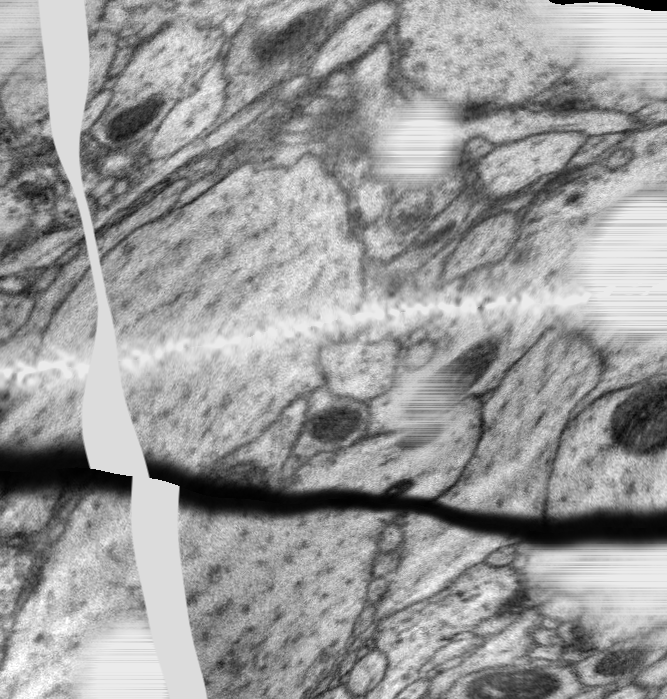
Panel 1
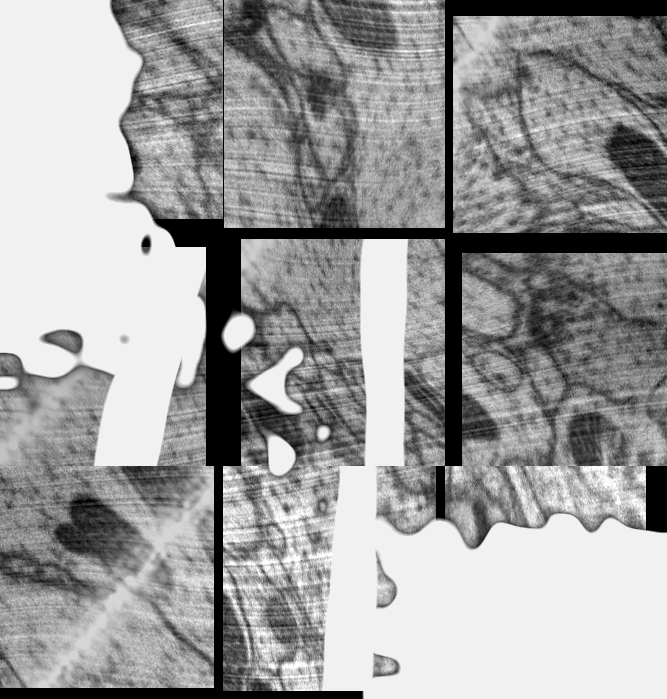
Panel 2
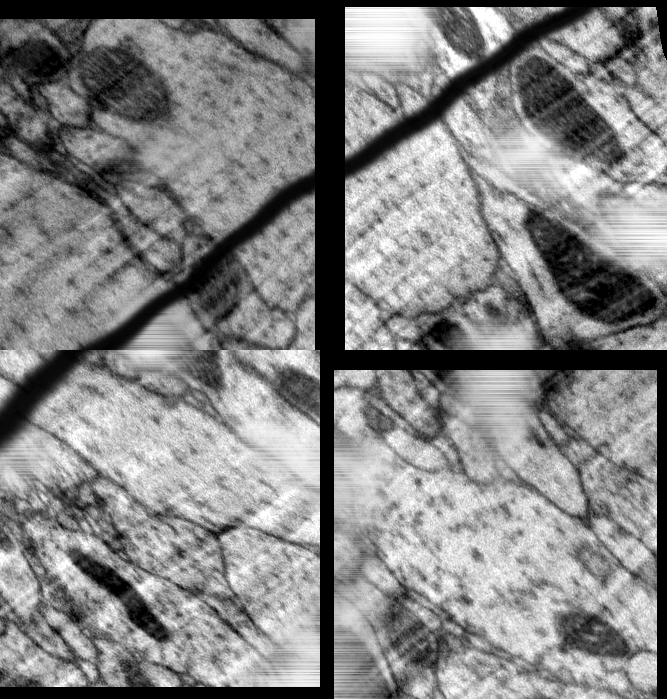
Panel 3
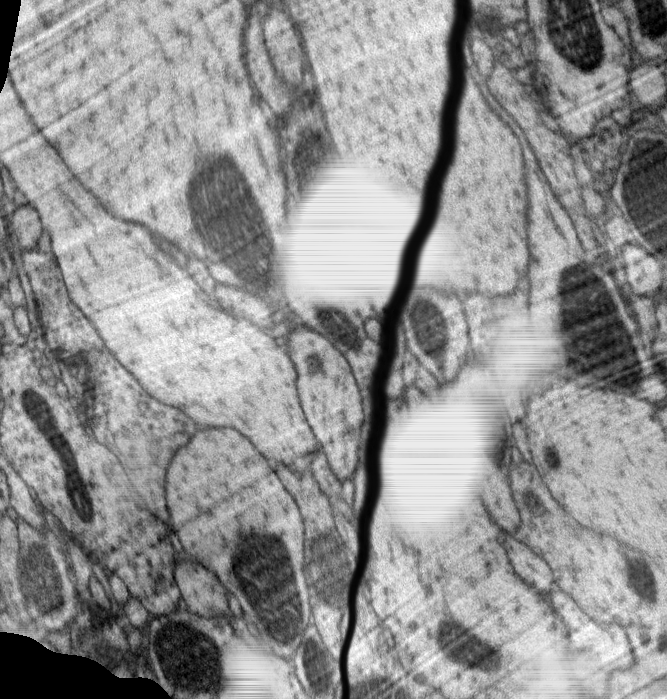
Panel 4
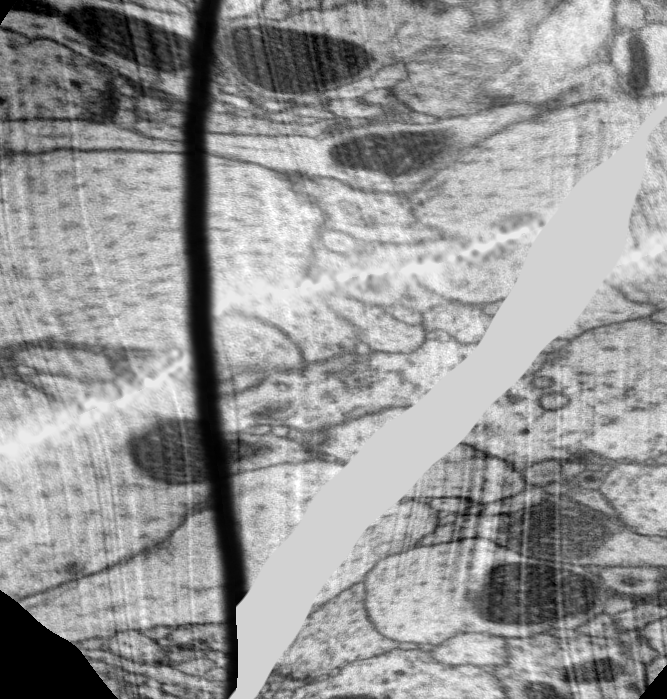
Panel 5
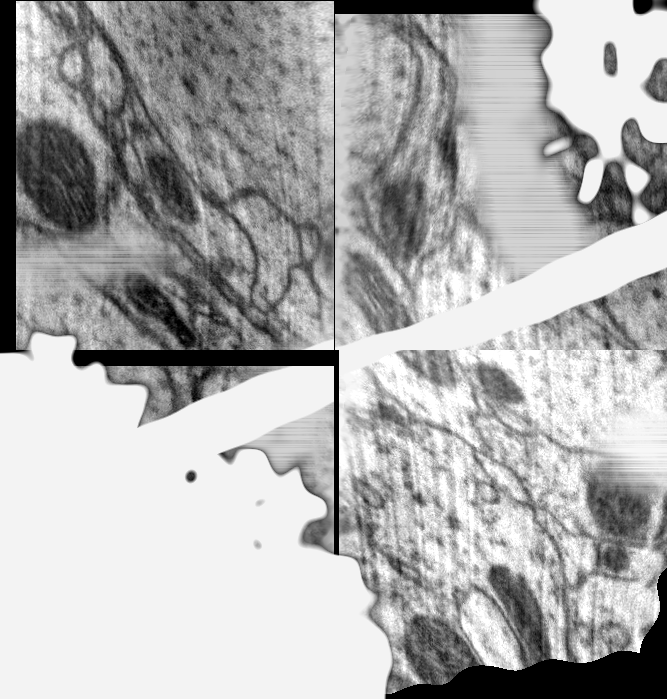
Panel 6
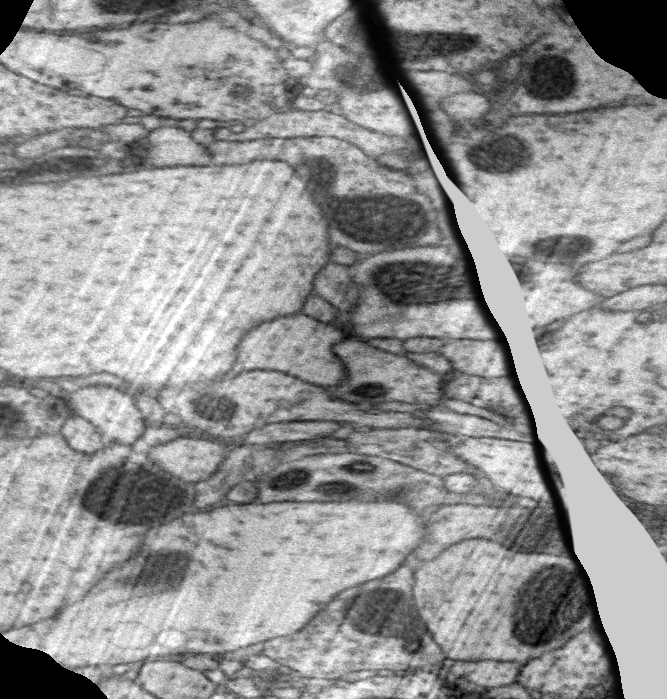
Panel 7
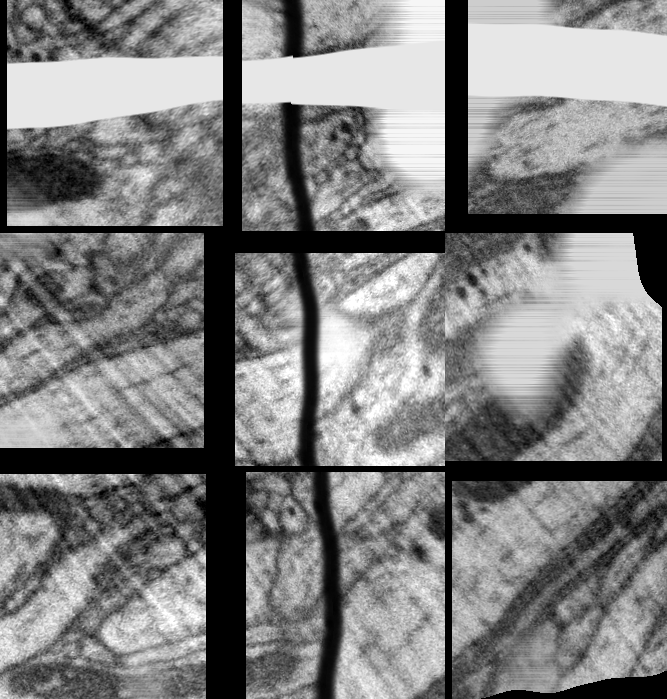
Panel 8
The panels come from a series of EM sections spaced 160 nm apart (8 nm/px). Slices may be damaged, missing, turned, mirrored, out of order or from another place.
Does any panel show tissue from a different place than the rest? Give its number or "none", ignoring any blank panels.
8

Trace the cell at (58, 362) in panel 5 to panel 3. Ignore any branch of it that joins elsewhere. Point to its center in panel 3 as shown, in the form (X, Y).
(151, 205)

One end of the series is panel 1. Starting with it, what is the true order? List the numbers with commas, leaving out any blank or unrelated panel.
1, 2, 3, 4, 5, 6, 7

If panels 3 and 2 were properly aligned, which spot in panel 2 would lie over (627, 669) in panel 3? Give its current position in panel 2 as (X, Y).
(492, 456)

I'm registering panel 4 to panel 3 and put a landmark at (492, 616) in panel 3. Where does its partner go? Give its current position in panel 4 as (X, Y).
(390, 595)

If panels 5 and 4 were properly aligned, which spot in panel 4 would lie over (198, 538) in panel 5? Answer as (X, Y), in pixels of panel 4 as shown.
(140, 243)

